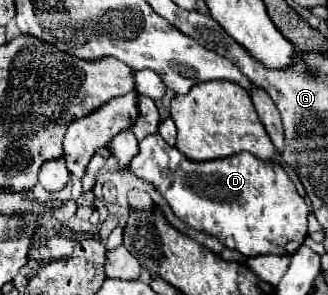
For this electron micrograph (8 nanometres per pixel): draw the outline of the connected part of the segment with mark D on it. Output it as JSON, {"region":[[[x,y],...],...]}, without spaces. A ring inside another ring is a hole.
{"region":[[[151,134],[139,142],[139,154],[131,160],[131,170],[135,176],[153,184],[183,222],[187,222],[195,230],[217,236],[227,248],[233,248],[243,256],[259,254],[291,256],[305,242],[309,208],[305,200],[297,194],[295,184],[291,182],[287,172],[275,162],[263,162],[249,152],[241,152],[235,156],[227,156],[225,160],[193,164],[191,160],[185,160],[185,156],[181,156],[177,148],[165,144],[165,140],[159,134]]]}

